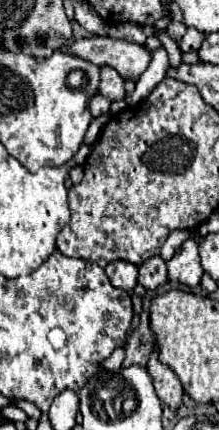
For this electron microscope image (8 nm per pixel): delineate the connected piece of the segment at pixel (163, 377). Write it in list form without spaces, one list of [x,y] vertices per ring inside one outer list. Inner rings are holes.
[[[153,351],[151,357],[149,357],[149,363],[147,363],[147,371],[153,379],[153,387],[159,395],[159,399],[169,405],[171,409],[177,409],[181,405],[181,397],[183,397],[183,387],[181,387],[181,381],[179,377],[175,375],[175,371],[167,365],[163,365],[159,361],[159,353]]]

